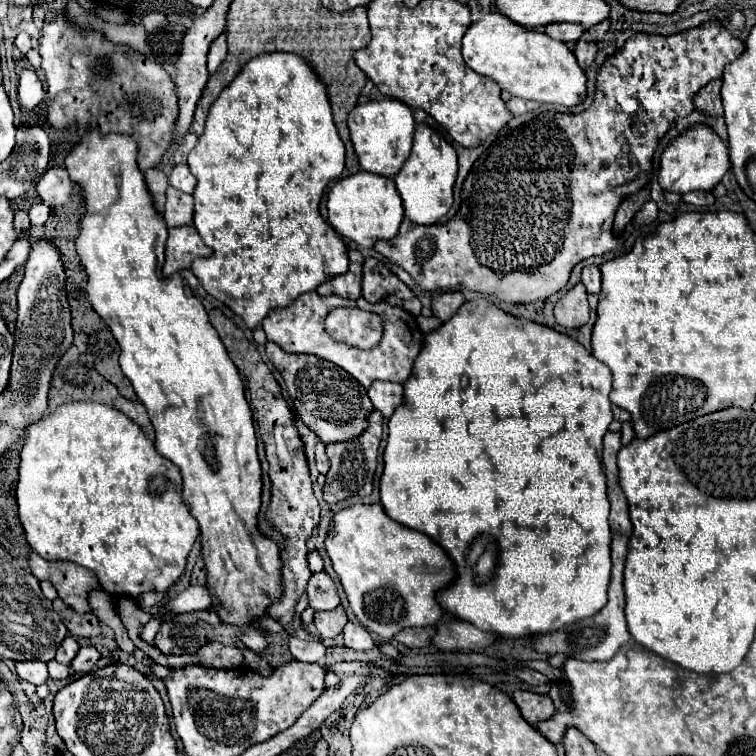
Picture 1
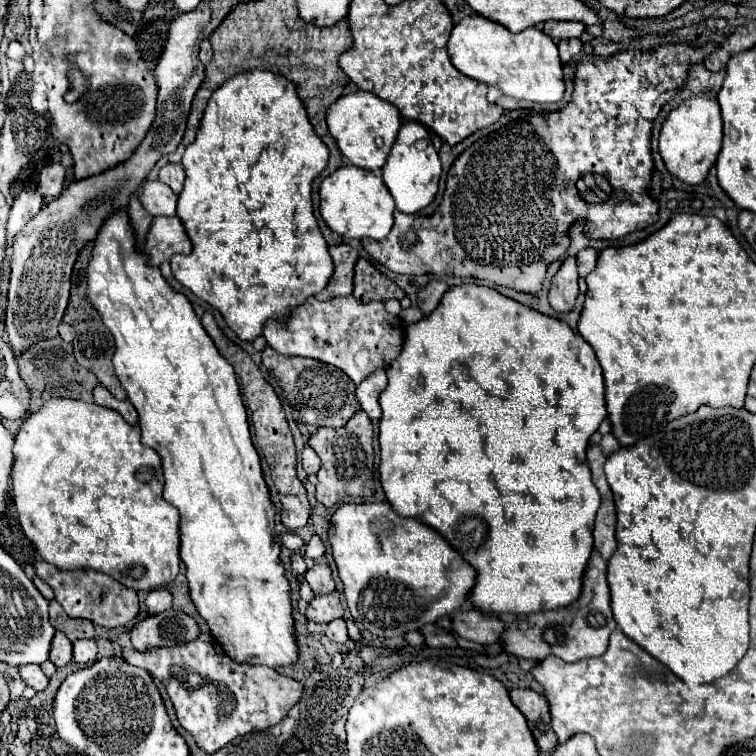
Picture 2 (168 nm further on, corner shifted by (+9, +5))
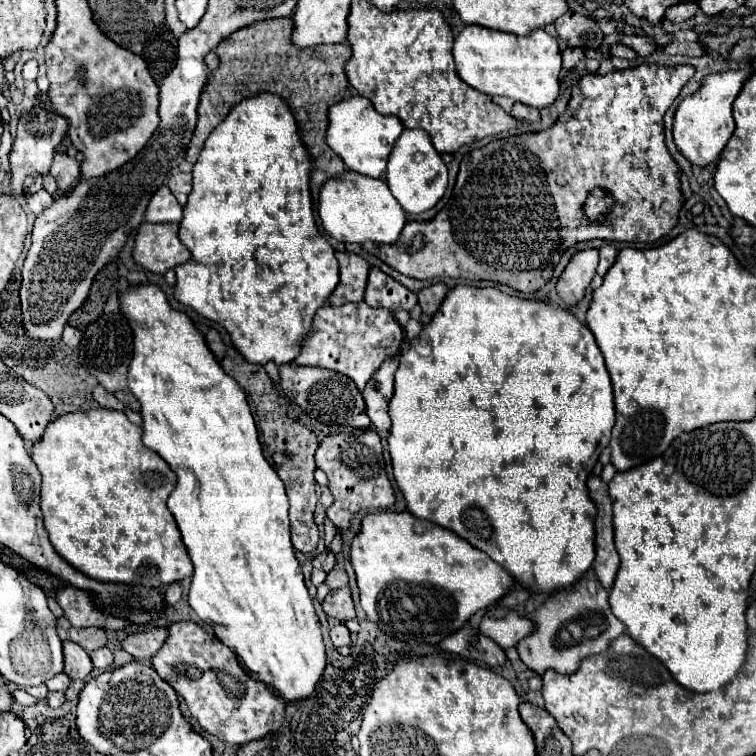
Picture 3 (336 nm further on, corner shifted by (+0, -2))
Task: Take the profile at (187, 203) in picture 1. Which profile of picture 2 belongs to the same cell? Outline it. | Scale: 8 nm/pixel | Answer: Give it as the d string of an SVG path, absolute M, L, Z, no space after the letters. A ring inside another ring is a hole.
M159 180L143 182L139 200L141 200L143 208L153 216L175 216L177 196L175 196L175 192L171 192L169 186L165 186Z

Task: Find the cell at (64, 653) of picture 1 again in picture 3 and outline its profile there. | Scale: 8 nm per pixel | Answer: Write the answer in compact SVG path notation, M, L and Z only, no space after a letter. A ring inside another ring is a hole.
M64 641L64 673L70 679L86 679L92 671L90 655L72 641Z

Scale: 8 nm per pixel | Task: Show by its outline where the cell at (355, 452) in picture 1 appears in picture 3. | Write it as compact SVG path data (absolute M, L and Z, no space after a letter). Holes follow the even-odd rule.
M370 429L328 435L316 451L316 465L328 475L328 489L334 497L334 503L328 507L328 519L338 529L348 529L352 517L364 509L388 509L396 503L386 475L380 437Z

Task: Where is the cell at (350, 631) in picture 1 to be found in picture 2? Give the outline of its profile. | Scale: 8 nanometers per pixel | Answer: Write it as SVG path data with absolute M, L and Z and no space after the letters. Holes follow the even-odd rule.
M337 618L337 620L329 622L325 634L327 634L327 638L333 640L333 642L339 642L339 644L349 642L349 634L347 634L347 626L345 626L345 620L343 620L343 618Z

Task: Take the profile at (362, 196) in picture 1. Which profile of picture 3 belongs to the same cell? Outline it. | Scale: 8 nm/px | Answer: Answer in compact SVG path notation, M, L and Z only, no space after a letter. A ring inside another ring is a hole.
M350 169L322 185L318 215L322 219L324 231L342 243L364 243L368 239L376 243L394 243L406 223L406 213L390 193L384 179L364 177Z

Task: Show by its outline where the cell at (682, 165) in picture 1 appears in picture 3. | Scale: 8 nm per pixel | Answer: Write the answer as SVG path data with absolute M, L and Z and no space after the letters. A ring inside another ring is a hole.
M750 69L706 75L702 79L700 89L680 101L676 115L674 115L674 141L676 141L676 147L680 149L680 153L692 165L704 167L708 163L718 161L722 149L726 147L726 143L734 131L732 103L738 97L738 93L748 77L750 77Z

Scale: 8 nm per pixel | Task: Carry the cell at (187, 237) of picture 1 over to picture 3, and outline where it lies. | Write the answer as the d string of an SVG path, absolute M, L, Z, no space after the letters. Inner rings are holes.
M142 223L134 237L132 259L138 267L164 275L168 269L190 261L190 251L178 239L178 223Z

